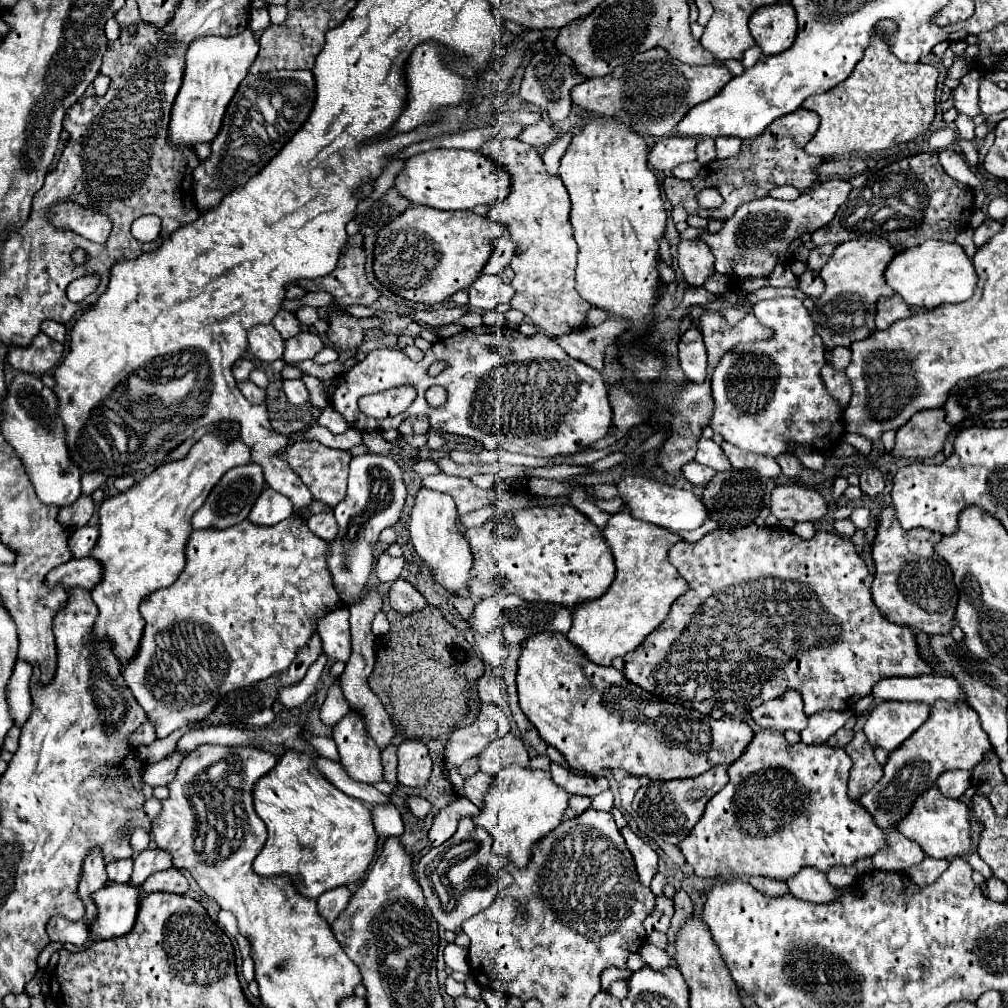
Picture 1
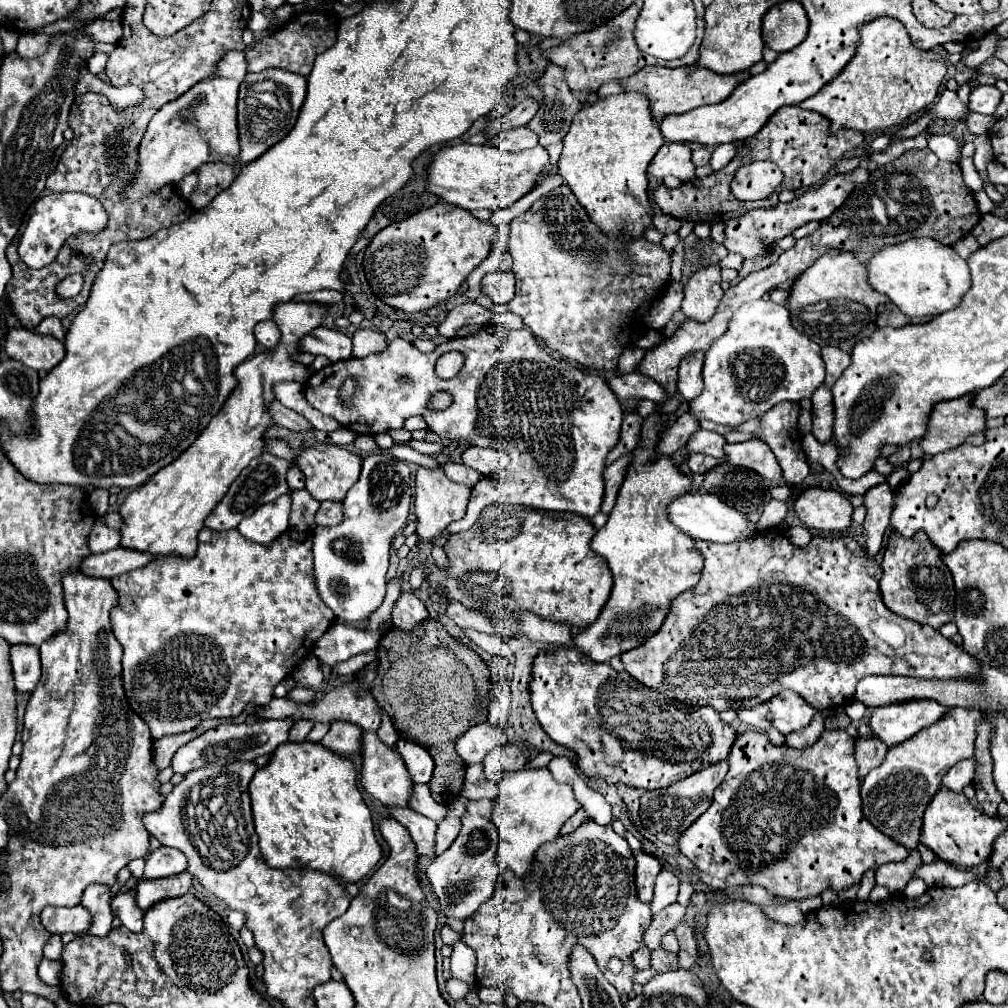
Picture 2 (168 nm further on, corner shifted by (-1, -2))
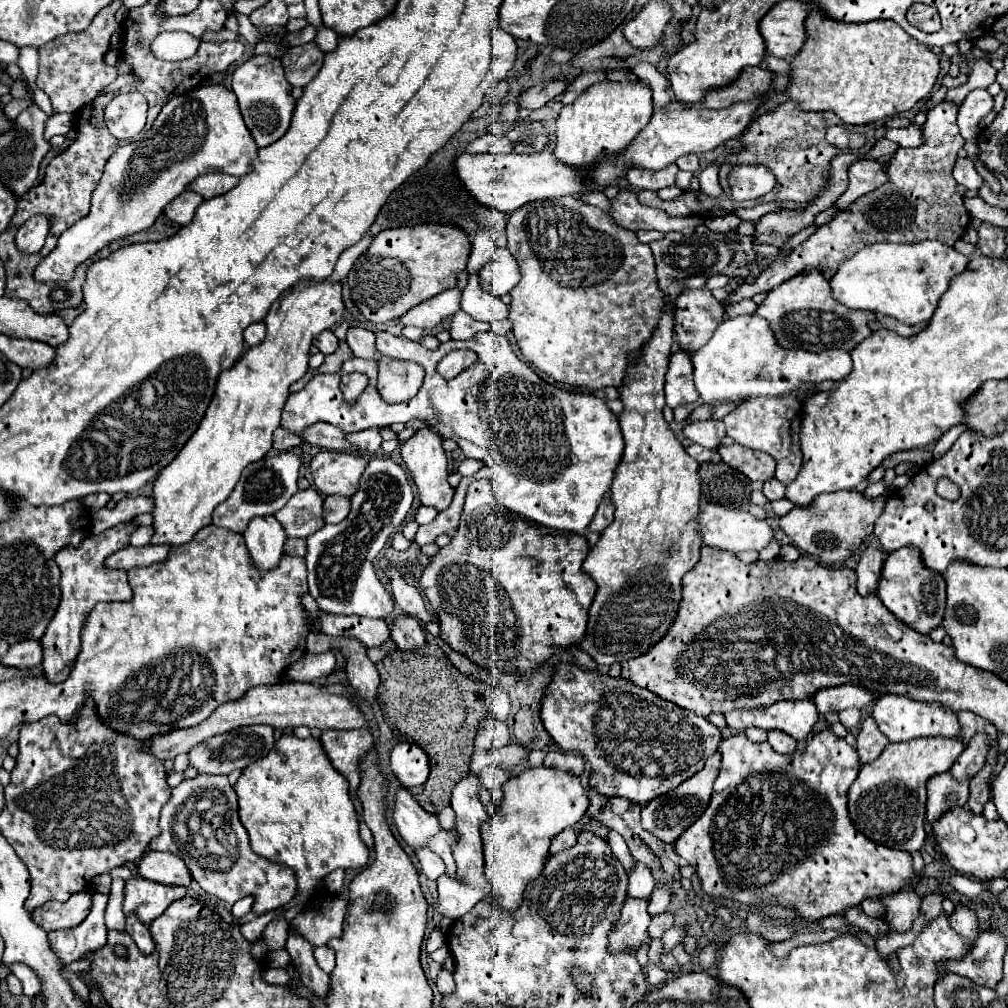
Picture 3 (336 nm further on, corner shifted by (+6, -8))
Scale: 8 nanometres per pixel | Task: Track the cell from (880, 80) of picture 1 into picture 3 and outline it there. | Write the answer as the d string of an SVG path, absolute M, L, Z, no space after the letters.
M812 9L806 19L806 33L808 37L802 51L790 63L794 81L788 91L788 99L796 101L798 109L802 111L832 111L846 125L868 125L910 111L916 103L928 99L940 73L940 63L932 49L912 39L902 27L892 21L880 19L854 25L836 23Z

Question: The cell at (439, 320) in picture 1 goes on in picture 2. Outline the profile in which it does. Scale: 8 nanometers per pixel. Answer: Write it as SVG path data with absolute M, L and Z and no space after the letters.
M467 301L467 303L461 303L457 305L453 311L449 311L445 323L439 327L439 333L445 335L445 337L455 337L455 331L463 325L471 325L471 323L489 323L493 319L493 313L491 309L479 305L479 303L473 303L473 301Z

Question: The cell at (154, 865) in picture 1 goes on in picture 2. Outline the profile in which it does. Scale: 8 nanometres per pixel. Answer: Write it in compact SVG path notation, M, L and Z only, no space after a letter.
M159 847L149 853L143 877L145 879L161 879L187 871L187 857L171 847Z

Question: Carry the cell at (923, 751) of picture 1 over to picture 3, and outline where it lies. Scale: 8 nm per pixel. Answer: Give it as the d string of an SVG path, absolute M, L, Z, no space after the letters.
M920 737L906 743L888 743L882 755L862 765L848 791L850 819L868 839L900 851L920 851L926 841L926 783L934 775L946 773L964 751L964 743L952 737Z

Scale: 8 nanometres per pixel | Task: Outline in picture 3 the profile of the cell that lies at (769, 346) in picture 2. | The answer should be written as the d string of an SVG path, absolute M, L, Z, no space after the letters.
M758 315L724 319L712 339L692 355L692 365L700 403L712 407L720 403L740 405L754 397L782 397L800 391L802 385L840 381L852 371L852 359L846 351L832 349L812 353L806 349L780 347L768 321Z

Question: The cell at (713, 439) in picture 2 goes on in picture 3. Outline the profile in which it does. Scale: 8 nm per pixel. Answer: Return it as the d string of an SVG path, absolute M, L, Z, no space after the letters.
M702 421L702 423L692 423L684 429L684 435L692 439L692 443L698 443L706 449L718 449L720 441L726 437L726 429L722 421Z

